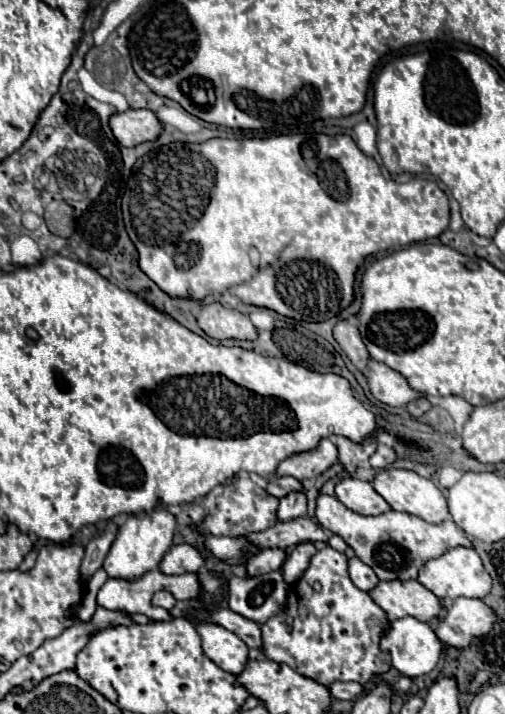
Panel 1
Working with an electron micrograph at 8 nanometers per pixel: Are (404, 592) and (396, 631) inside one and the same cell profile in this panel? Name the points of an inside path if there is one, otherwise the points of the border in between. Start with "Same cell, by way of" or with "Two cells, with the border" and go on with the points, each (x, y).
Two cells, with the border (388, 621), (398, 620), (401, 618), (406, 618), (407, 616), (412, 616), (413, 618), (420, 620), (421, 622), (429, 623)

